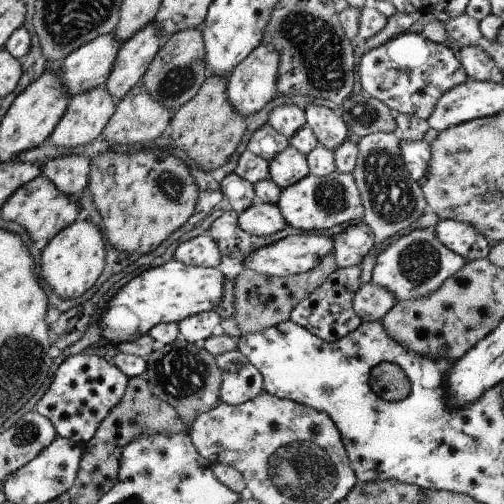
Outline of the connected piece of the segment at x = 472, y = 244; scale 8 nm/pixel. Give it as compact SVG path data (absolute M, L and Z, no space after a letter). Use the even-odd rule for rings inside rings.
M443 219L432 230L435 238L463 260L486 258L490 244L471 224L457 220Z

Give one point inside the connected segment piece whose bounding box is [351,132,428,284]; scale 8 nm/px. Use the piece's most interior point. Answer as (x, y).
(392, 201)

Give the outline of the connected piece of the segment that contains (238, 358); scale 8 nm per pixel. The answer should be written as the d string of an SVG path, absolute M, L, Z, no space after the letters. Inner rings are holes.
M237 348L217 355L215 364L221 370L219 402L238 405L261 392L261 374Z

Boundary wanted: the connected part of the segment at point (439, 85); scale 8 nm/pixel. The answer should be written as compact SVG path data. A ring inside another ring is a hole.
M403 32L381 46L367 50L357 59L356 72L361 92L366 92L391 110L423 120L431 114L443 92L467 79L461 63L449 48L410 32Z

